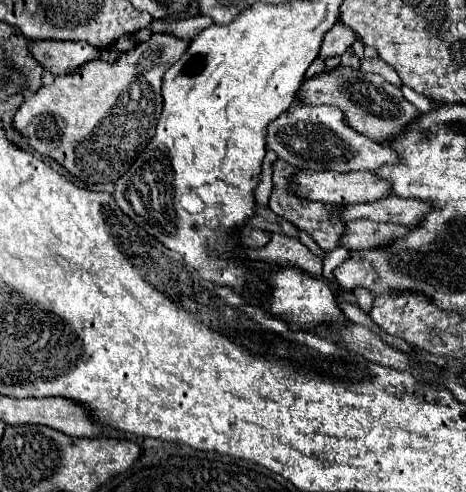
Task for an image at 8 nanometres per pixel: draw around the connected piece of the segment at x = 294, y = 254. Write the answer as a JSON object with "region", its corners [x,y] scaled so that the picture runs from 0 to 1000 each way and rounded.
{"region":[[[586,476],[582,492],[556,508],[534,508],[534,524],[552,528],[577,528],[577,533],[599,533],[599,537],[637,537],[642,545],[655,545],[655,553],[689,561],[693,553],[693,533],[667,516],[642,484],[620,484],[607,476]]]}

